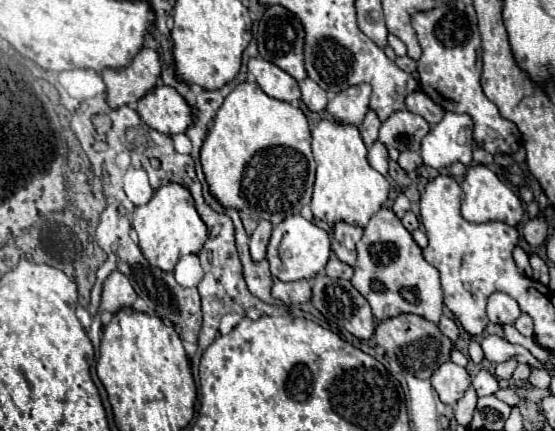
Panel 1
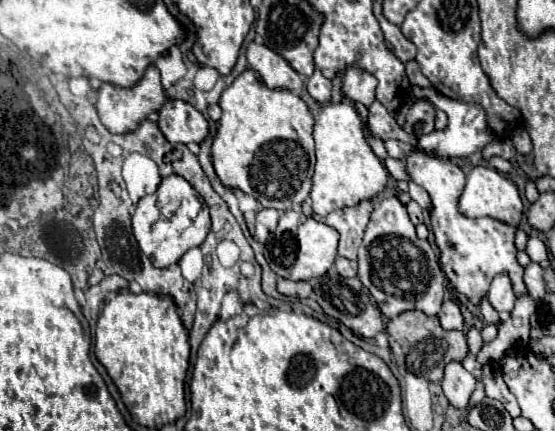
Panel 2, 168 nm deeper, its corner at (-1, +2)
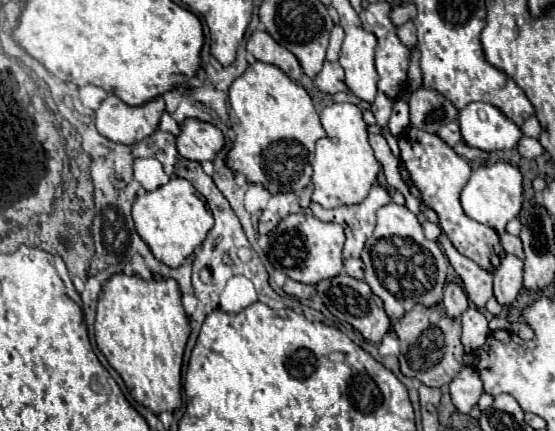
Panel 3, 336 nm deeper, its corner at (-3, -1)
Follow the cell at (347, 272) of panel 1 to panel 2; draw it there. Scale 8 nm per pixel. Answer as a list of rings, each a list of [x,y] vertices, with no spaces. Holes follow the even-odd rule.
[[[337,258],[335,260],[335,266],[337,266],[337,272],[341,274],[341,276],[347,276],[347,278],[351,278],[351,276],[355,276],[357,274],[357,262],[355,260],[347,260],[347,258]]]

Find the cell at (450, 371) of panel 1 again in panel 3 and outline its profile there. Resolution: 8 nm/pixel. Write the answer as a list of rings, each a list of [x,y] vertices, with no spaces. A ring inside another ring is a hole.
[[[463,367],[459,375],[449,383],[451,399],[461,413],[471,411],[471,407],[479,401],[481,391],[483,391],[483,383],[473,367]]]

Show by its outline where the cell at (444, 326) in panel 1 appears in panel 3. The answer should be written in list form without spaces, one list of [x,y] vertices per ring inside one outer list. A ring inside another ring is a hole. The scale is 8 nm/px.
[[[449,283],[449,285],[445,285],[445,293],[443,293],[441,305],[443,305],[445,313],[451,319],[459,319],[461,313],[467,311],[469,299],[467,299],[467,295],[463,293],[463,289],[457,283]]]

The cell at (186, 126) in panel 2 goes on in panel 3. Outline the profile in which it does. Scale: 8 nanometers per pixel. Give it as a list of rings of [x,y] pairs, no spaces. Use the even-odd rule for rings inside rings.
[[[185,119],[179,131],[175,137],[177,151],[191,161],[213,161],[225,143],[223,133],[215,125],[199,119]]]

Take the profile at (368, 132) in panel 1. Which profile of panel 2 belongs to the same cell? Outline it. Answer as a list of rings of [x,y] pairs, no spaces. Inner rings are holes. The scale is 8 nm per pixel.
[[[375,100],[371,106],[369,106],[369,130],[379,136],[381,140],[389,140],[389,138],[395,138],[395,140],[401,140],[405,144],[411,144],[415,146],[417,144],[417,138],[407,134],[403,128],[399,128],[399,124],[395,122],[395,118],[387,112],[387,108]]]

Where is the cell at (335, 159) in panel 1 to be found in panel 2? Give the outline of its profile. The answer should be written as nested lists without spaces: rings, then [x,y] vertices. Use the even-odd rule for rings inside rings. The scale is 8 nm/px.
[[[327,104],[315,122],[315,152],[317,164],[311,178],[311,208],[313,214],[325,218],[329,212],[345,206],[355,206],[359,200],[375,198],[383,192],[387,182],[385,164],[373,154],[371,146],[365,140],[361,118],[355,112],[353,104]]]

